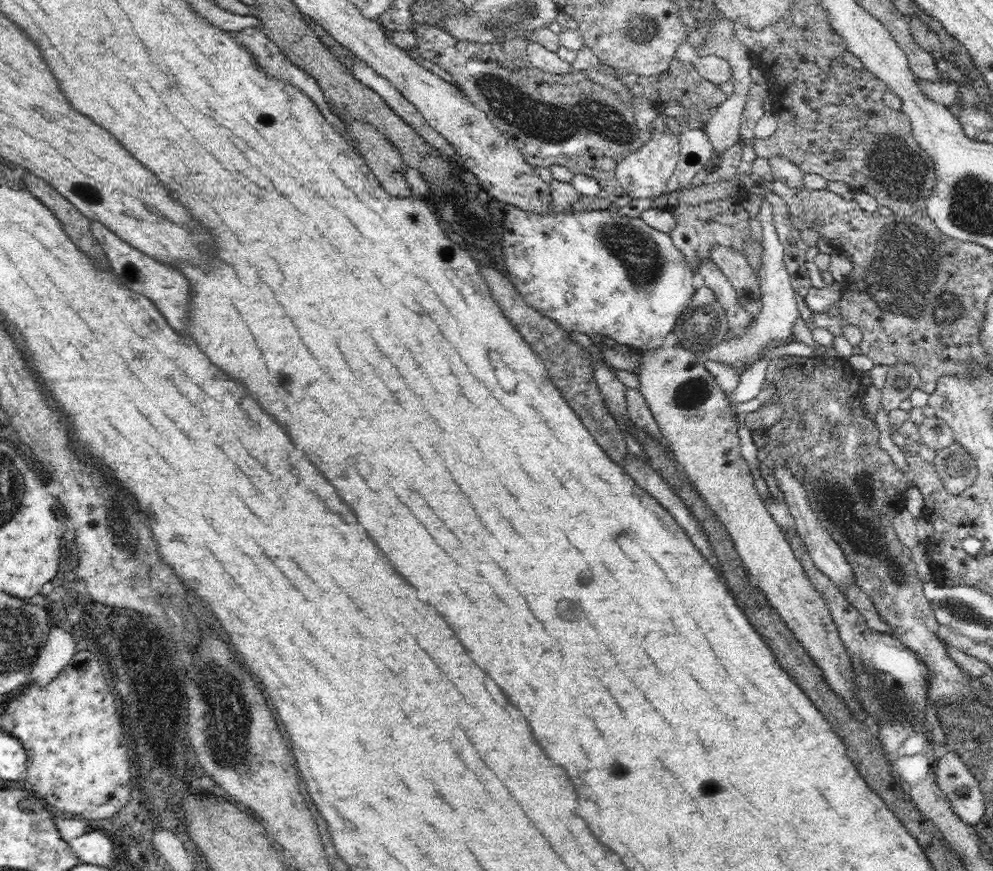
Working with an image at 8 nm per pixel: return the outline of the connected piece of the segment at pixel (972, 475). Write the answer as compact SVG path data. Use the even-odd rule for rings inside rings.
M959 439L950 446L938 450L933 463L950 494L962 493L970 487L977 476L977 461Z

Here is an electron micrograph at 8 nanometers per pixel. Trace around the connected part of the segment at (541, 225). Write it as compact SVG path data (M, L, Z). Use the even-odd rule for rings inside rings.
M511 206L506 211L501 251L509 279L526 304L554 320L569 333L607 336L639 350L656 350L673 332L678 316L692 302L695 272L669 233L648 226L642 217L629 218L612 209L547 213Z

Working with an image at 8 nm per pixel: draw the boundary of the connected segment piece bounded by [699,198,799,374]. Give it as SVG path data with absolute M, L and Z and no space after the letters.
M764 198L757 214L757 220L762 226L762 254L761 265L757 273L757 279L762 291L761 309L758 316L753 317L749 327L743 335L732 335L728 332L724 338L713 347L707 348L699 355L702 359L710 359L722 363L730 363L740 369L742 374L749 369L757 358L764 345L769 345L773 340L785 341L792 336L792 326L799 317L798 307L795 300L795 291L791 285L791 278L784 264L784 249L780 242L773 221L773 206Z

